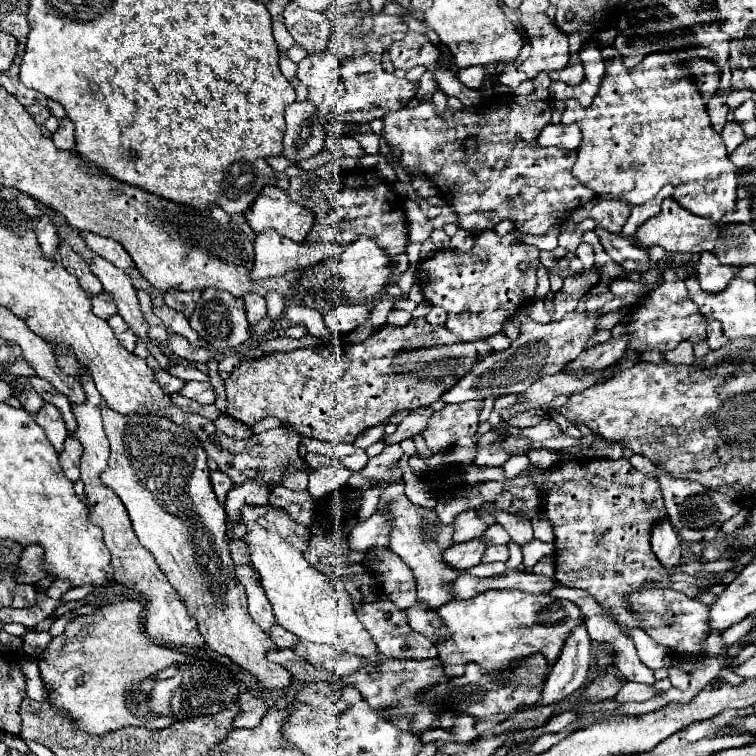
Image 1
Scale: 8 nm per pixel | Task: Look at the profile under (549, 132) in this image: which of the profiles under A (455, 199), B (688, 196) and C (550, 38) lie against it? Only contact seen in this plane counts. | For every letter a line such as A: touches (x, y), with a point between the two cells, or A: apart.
A: touches (550, 146)
B: touches (579, 128)
C: apart

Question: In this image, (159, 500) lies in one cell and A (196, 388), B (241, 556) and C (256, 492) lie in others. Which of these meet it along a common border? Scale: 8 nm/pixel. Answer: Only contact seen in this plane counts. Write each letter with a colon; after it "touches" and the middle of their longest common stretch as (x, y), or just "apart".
A: apart
B: touches (230, 553)
C: touches (225, 513)

